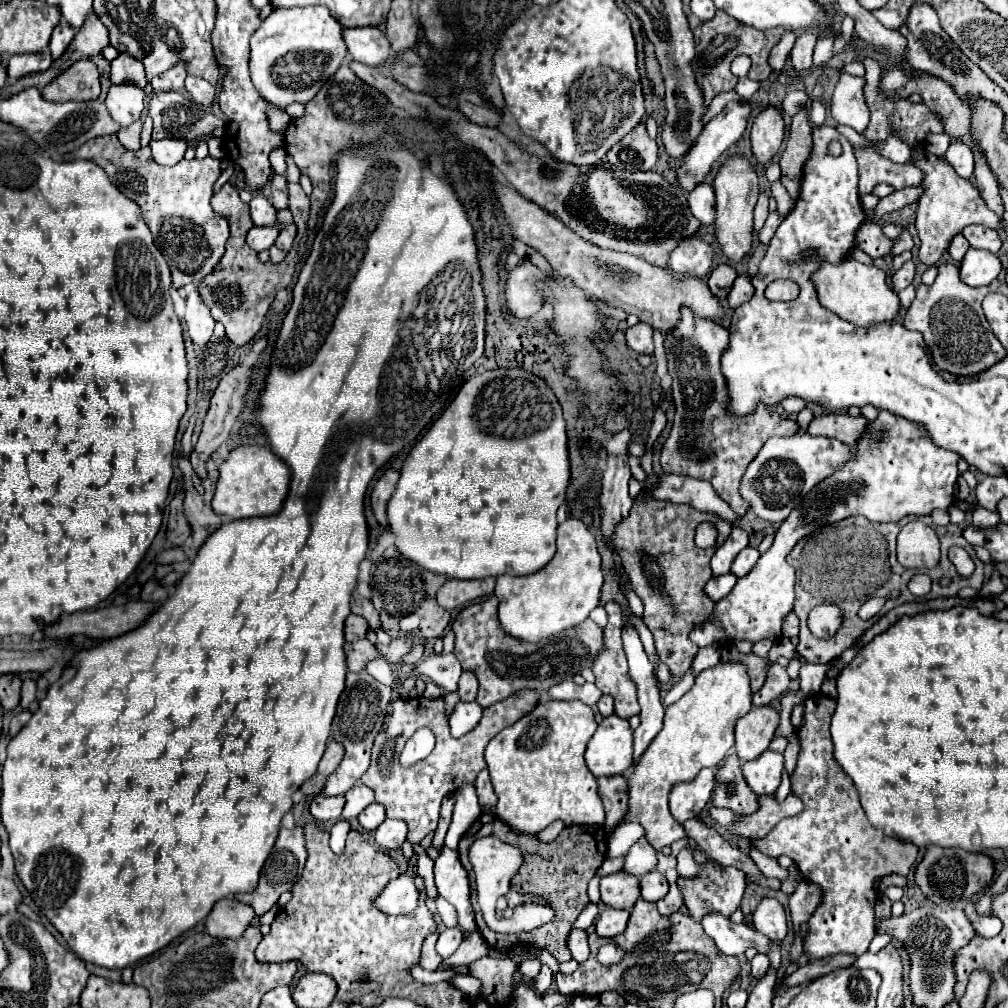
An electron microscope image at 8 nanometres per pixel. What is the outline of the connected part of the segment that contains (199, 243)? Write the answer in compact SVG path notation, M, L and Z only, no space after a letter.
M102 136L90 140L76 152L64 154L64 160L94 160L110 180L118 186L118 190L134 200L144 216L144 222L152 230L154 244L166 258L172 272L172 288L182 288L192 282L200 282L224 256L224 246L230 236L228 220L214 212L210 206L210 196L214 182L220 176L220 160L206 156L204 160L180 160L176 166L156 164L152 158L142 162L134 154L126 154L122 160L120 144L116 136Z

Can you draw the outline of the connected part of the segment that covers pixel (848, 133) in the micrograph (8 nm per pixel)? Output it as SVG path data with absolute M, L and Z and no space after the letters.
M838 126L838 130L850 140L850 144L852 144L852 148L870 148L870 140L868 138L864 138L862 134L858 134L856 130L852 130L852 128L848 128L848 126Z

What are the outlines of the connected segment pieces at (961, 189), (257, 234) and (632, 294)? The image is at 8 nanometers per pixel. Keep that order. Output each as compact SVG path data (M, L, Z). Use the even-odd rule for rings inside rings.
M884 140L882 144L878 142L878 152L884 154L888 160L892 162L900 162L900 164L914 164L916 168L922 170L924 178L920 188L924 190L922 196L918 198L918 218L916 218L916 228L918 228L918 236L920 236L920 262L926 266L932 266L938 262L938 258L942 256L942 250L948 248L952 236L956 236L958 232L962 232L964 226L968 224L982 224L988 228L998 228L1000 218L986 208L984 200L980 198L976 186L970 184L970 180L964 180L960 176L956 176L954 168L940 156L934 156L926 150L912 150L912 148L900 148L898 140Z
M252 226L250 232L248 232L246 242L248 242L250 248L260 252L260 250L268 250L274 244L276 236L278 236L278 228L274 228L274 226L262 226L262 228Z
M496 184L494 194L502 204L502 212L506 216L506 222L512 226L514 236L526 242L528 246L536 248L562 278L572 280L572 284L582 288L588 296L596 296L610 306L622 308L626 314L638 316L640 322L648 322L660 332L668 332L672 330L674 324L678 324L680 320L678 310L684 304L688 304L698 316L704 316L710 320L722 318L722 306L718 298L712 296L710 288L704 282L700 282L696 276L678 278L678 276L672 276L672 270L652 266L642 258L620 254L614 250L602 250L582 240L578 234L566 228L560 220L556 220L556 216L524 200L514 188Z

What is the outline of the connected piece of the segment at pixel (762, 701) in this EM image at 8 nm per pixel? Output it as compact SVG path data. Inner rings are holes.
M772 664L764 686L752 696L754 706L768 706L772 700L780 698L788 690L788 684L790 684L790 678L786 674L786 668L782 668L780 664Z

